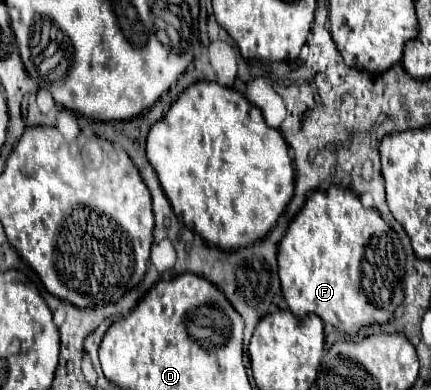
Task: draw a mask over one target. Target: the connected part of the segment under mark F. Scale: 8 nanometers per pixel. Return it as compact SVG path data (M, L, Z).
M338 184L314 190L302 210L290 222L278 246L278 274L282 294L294 316L316 314L340 332L356 334L362 326L388 322L402 302L402 282L406 274L406 250L398 232L374 208L362 206L360 198Z

